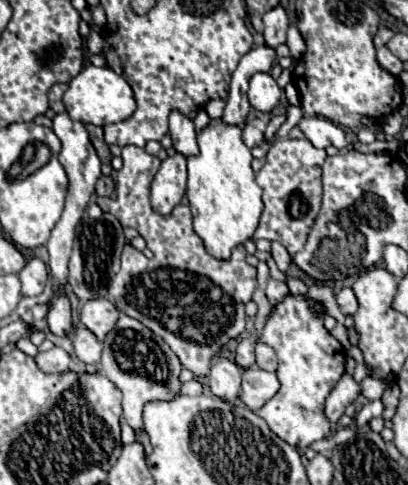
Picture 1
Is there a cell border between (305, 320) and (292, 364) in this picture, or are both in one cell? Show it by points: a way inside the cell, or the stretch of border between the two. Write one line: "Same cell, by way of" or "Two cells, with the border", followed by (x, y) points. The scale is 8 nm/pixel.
Same cell, by way of (296, 342)

